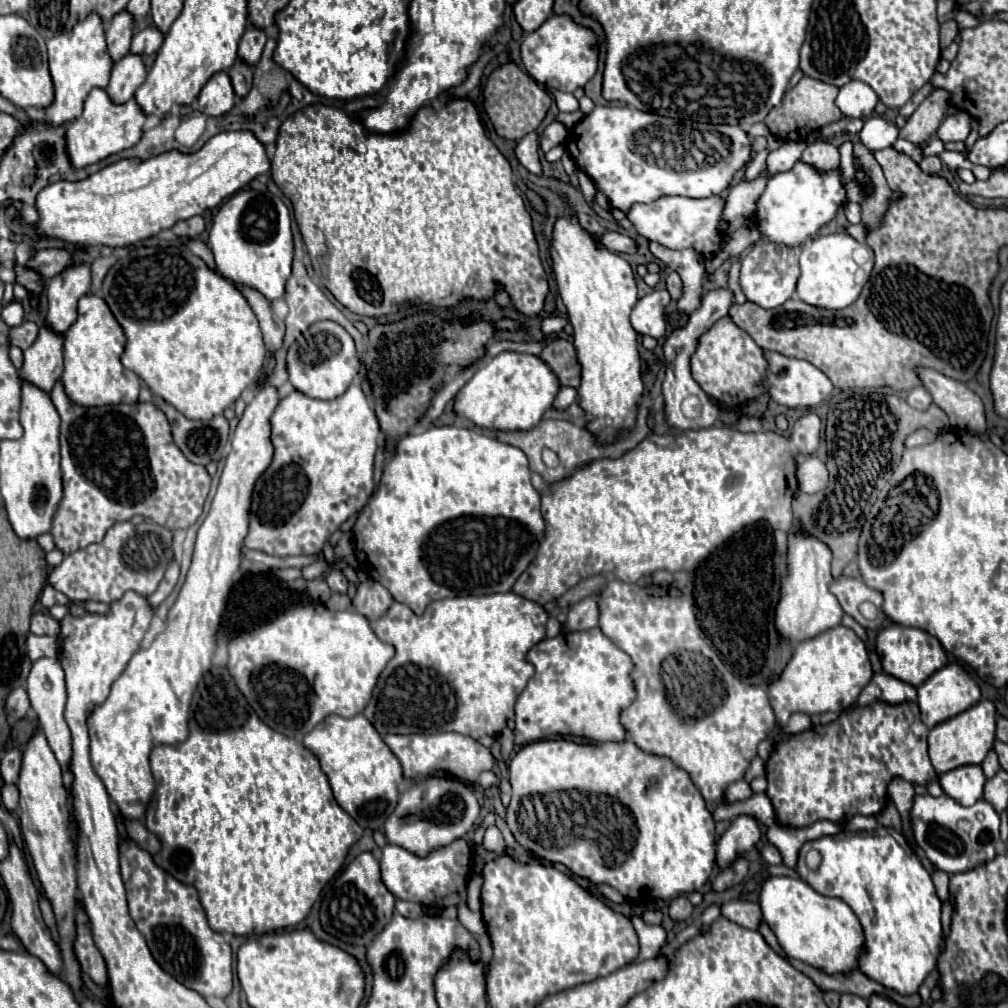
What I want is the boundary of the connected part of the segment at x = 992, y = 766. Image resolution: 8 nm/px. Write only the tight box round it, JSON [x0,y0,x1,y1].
[981,751,1001,779]

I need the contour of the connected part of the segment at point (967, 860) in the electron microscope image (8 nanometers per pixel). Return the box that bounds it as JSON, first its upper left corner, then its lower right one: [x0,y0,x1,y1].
[911,795,999,873]

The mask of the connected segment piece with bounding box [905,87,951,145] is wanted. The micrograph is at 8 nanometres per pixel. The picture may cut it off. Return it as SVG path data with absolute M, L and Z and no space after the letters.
M937 87L925 97L925 101L917 107L917 111L907 119L907 141L913 145L923 145L941 125L945 111L949 109L949 91Z

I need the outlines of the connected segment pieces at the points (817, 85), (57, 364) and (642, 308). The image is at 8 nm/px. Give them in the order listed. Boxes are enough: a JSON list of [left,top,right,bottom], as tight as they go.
[[765,77,843,141],[19,327,63,393],[631,289,671,341]]

